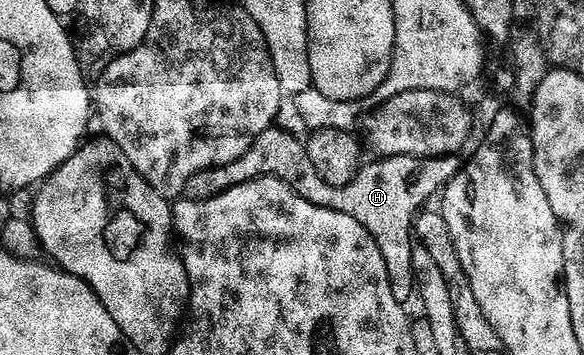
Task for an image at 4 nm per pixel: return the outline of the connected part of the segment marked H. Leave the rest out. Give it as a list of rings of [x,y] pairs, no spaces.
[[[387,155],[368,166],[362,166],[356,177],[342,185],[329,185],[321,195],[314,196],[314,202],[321,207],[329,207],[335,211],[347,213],[355,217],[376,237],[381,246],[381,251],[387,261],[389,276],[392,277],[393,292],[396,299],[407,303],[417,293],[417,272],[413,266],[413,229],[419,209],[433,196],[438,196],[448,184],[464,169],[465,163],[461,157],[450,155],[446,157],[417,157],[413,155]]]

